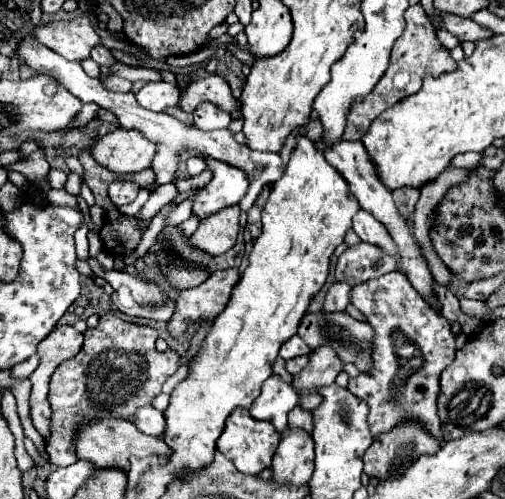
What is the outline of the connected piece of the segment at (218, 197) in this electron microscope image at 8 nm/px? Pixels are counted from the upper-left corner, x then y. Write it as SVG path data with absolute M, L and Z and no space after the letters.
M204 155L204 161L212 171L212 181L206 185L206 189L200 191L192 207L192 211L200 219L220 211L222 207L236 205L250 187L250 177L242 169L222 163L208 155Z

